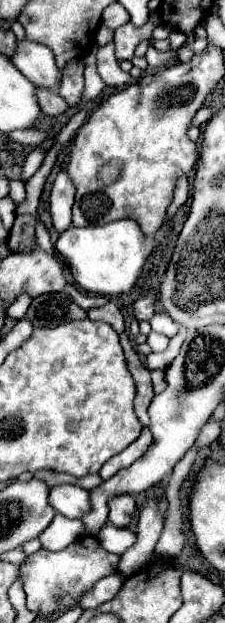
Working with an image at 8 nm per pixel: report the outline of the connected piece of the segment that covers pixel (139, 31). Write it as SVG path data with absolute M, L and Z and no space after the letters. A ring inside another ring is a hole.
M150 16L148 22L140 28L128 22L115 30L113 43L115 47L117 47L117 59L119 59L119 61L121 61L121 59L133 59L135 47L137 47L143 39L149 39L155 27L156 25Z

